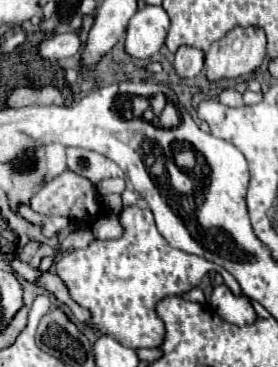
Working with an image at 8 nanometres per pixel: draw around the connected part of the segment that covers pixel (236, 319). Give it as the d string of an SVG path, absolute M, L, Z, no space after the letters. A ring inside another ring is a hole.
M224 284L213 288L209 304L223 320L235 326L247 326L257 320L257 312L253 310L250 299L244 294L233 295Z

